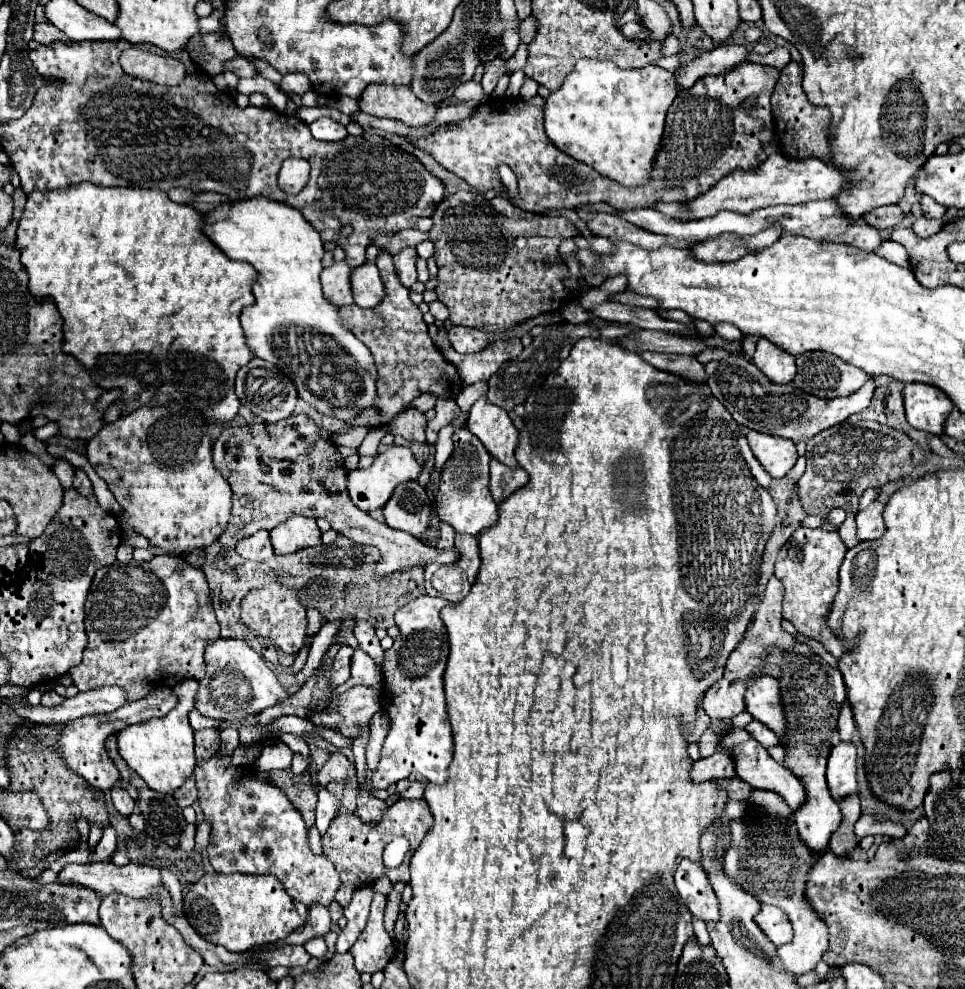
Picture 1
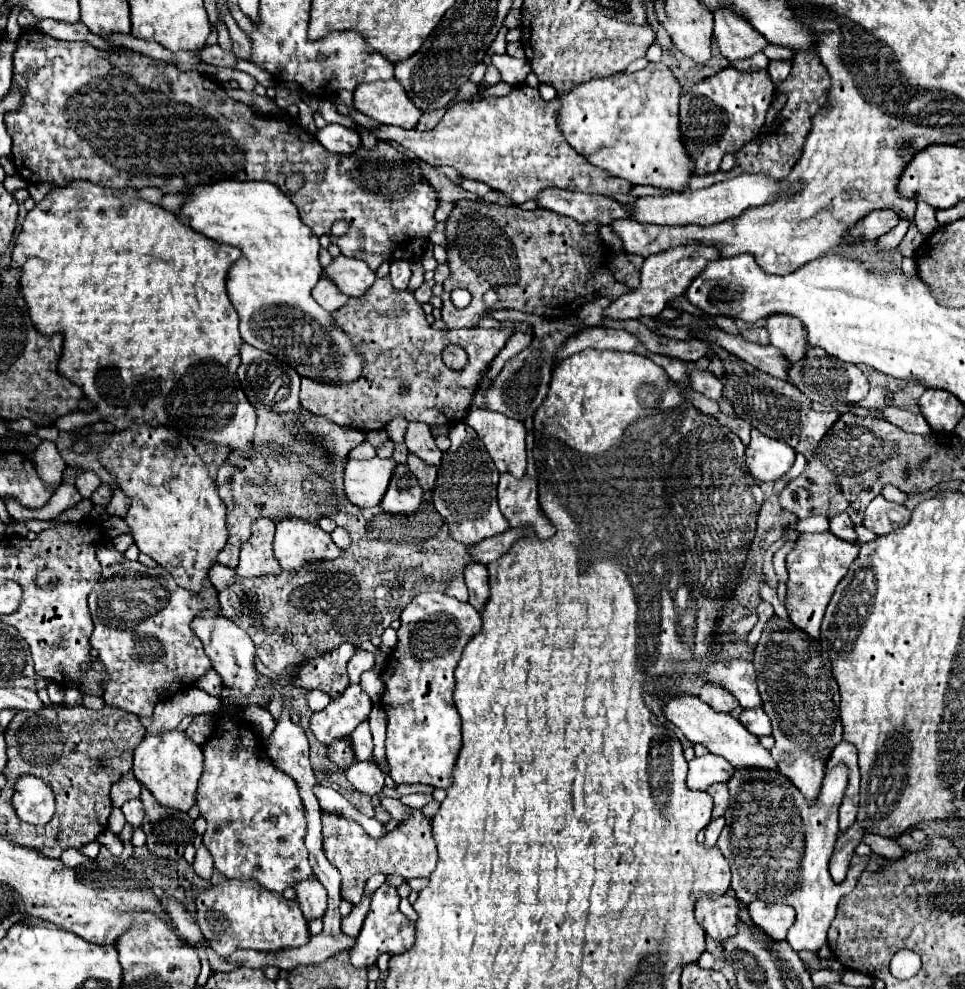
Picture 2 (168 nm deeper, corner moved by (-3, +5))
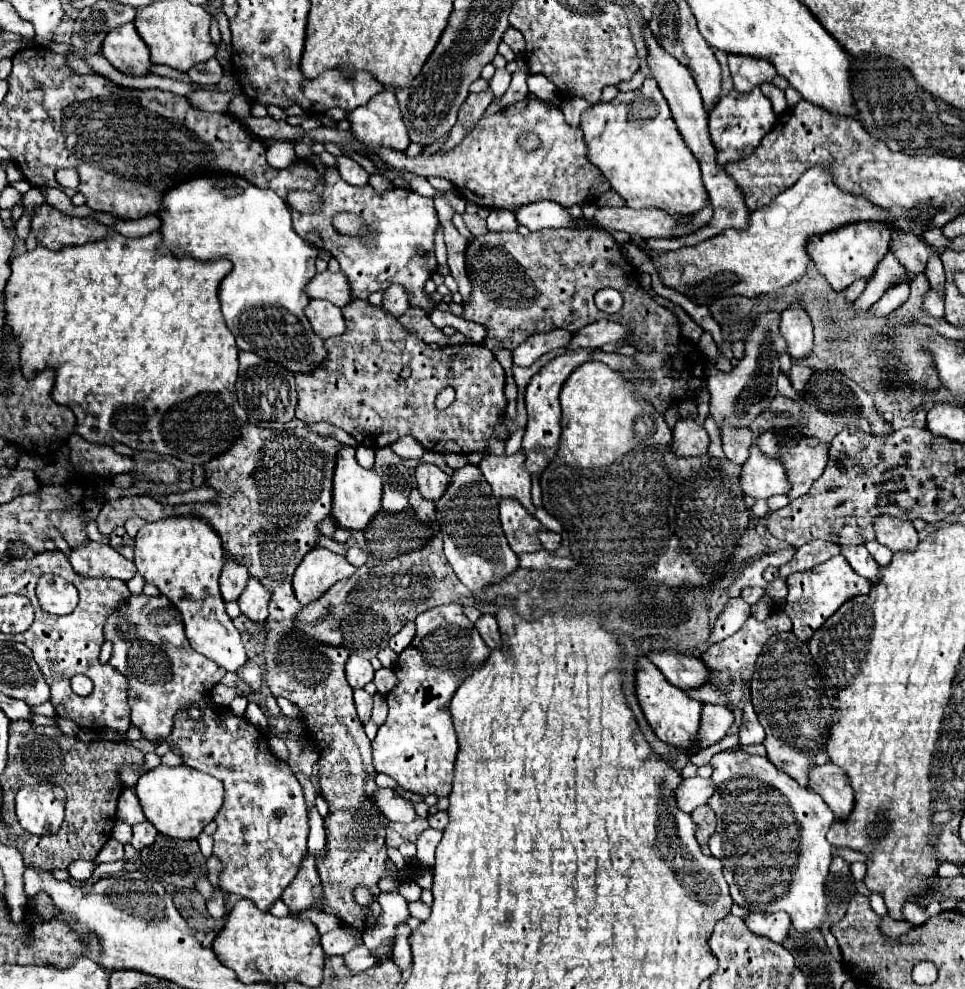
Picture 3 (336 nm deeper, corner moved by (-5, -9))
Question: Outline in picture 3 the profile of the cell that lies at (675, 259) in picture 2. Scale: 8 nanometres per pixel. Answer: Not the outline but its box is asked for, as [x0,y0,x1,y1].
[567,320,629,348]

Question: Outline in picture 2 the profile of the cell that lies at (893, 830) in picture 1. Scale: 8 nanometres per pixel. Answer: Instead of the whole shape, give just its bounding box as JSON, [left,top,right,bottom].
[829,824,863,884]

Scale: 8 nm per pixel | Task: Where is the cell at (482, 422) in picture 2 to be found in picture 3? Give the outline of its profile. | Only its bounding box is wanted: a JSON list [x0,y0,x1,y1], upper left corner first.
[479,450,535,514]

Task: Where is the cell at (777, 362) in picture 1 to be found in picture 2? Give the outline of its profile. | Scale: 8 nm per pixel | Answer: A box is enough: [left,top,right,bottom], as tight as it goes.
[767,316,809,362]

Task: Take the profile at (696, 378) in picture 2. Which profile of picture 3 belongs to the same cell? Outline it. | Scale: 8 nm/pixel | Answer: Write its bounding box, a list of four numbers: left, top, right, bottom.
[721,424,753,464]

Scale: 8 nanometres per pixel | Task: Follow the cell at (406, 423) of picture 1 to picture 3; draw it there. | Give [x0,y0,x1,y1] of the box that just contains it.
[415,464,449,500]

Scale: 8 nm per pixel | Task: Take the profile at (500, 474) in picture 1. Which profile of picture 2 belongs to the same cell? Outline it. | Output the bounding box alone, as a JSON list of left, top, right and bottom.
[497,474,555,540]

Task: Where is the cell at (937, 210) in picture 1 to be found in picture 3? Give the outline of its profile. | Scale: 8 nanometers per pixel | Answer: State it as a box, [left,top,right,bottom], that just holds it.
[925,254,945,294]

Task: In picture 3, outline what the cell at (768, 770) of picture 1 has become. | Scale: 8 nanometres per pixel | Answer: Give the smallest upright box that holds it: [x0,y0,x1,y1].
[637,658,703,752]

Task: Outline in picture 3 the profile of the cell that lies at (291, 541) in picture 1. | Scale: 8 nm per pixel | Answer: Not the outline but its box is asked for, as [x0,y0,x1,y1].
[293,546,357,604]

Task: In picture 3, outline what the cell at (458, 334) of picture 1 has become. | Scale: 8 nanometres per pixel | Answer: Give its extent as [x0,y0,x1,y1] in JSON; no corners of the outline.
[295,300,507,454]

